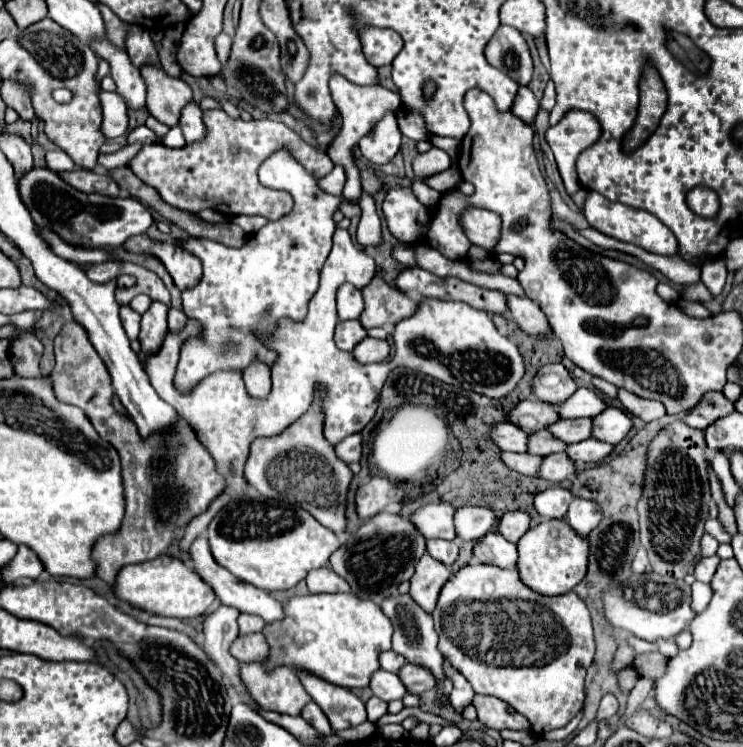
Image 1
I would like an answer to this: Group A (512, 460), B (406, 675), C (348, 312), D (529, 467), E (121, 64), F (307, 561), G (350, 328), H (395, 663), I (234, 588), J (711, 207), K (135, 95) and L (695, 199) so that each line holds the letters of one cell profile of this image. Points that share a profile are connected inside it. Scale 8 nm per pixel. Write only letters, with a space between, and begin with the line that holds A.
A D
B
C
E K
F
G
H
I
J L

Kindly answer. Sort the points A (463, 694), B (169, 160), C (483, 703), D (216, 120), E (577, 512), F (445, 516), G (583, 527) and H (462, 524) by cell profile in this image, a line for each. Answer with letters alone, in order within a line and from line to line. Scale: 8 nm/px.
A
B D
C
E G
F
H

